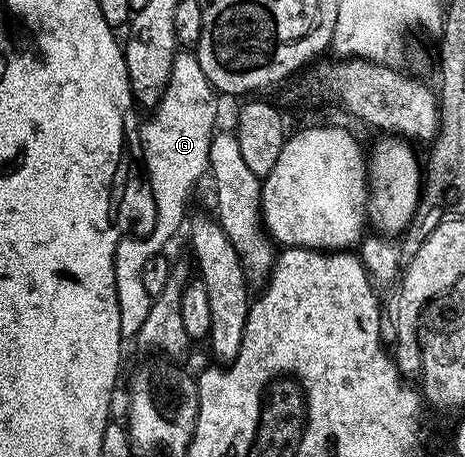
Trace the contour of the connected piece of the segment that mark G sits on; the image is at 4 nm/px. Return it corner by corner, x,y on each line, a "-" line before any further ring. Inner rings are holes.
181,51
173,61
171,79
165,94
161,96
161,101
157,108
152,110
149,122
144,122
139,133
139,157
143,162
143,173
147,178
147,189
152,195
153,209
157,212
157,218
153,221
153,230
146,237
133,237
126,235
115,247
115,291
119,299
119,323
121,332
126,338
136,338
139,327
143,327
143,319
147,319
151,299
143,287
143,266
147,264
147,259
151,255
162,252
165,244
176,235
182,232
186,224
185,204
189,201
189,196
193,193
193,188
197,185
197,180
201,176
206,176
209,167
209,152
211,151
211,139
217,125
217,100
218,94
215,92
213,84
203,75
203,67
199,67
199,59
196,52

